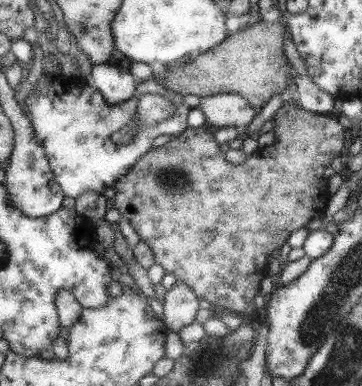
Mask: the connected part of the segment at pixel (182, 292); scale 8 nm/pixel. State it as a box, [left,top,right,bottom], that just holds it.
[162,279,198,333]

